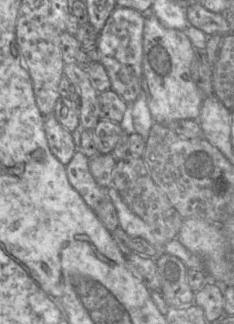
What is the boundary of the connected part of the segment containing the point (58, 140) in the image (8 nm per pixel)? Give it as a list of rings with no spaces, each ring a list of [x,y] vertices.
[[[53,114],[44,116],[44,131],[53,155],[63,166],[67,165],[78,150],[72,133],[60,124]]]

